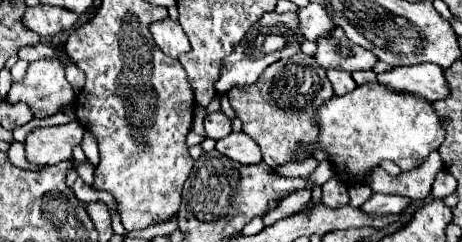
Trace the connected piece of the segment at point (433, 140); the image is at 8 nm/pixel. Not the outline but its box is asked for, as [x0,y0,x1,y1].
[312,83,446,187]

